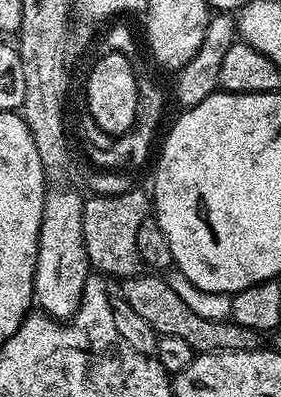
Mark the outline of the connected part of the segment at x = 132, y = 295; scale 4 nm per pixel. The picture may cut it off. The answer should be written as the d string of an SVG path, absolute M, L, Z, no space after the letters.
M143 272L136 278L121 279L122 298L131 314L141 320L155 335L180 336L198 354L223 354L256 350L263 345L263 335L257 330L249 330L233 320L207 320L204 316L192 312L176 292L166 283L165 277L154 272Z

